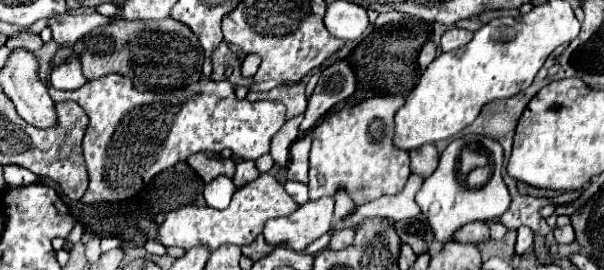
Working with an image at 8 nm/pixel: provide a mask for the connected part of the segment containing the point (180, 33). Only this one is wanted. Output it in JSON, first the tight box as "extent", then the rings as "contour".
{"extent":[55,18,203,92],"contour":[[[167,18],[167,20],[161,20],[161,22],[155,22],[155,20],[115,20],[111,26],[105,26],[105,28],[95,28],[93,32],[89,32],[83,40],[79,40],[77,44],[73,46],[63,46],[57,56],[55,56],[55,66],[61,64],[69,54],[71,50],[75,50],[81,60],[83,60],[83,76],[87,80],[95,80],[95,78],[101,78],[105,74],[123,74],[123,76],[129,76],[135,86],[143,92],[171,92],[171,90],[179,90],[179,88],[185,88],[189,84],[195,84],[203,78],[203,72],[201,72],[201,66],[203,66],[203,48],[197,40],[197,36],[181,22],[173,20],[173,18]]]}

